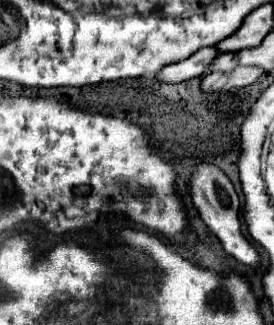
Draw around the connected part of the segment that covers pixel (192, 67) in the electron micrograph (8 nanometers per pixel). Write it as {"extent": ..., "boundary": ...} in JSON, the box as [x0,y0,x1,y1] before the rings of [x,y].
{"extent":[156,48,218,84],"boundary":[[[200,48],[200,52],[194,52],[188,60],[164,66],[156,74],[156,80],[164,82],[164,84],[178,84],[178,82],[186,82],[190,78],[198,78],[208,68],[208,64],[212,64],[216,54],[218,54],[216,48]]]}

